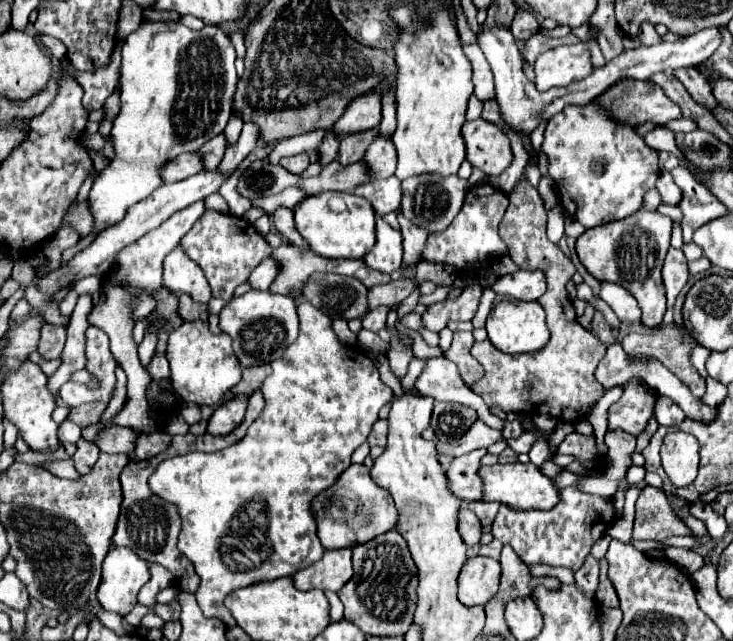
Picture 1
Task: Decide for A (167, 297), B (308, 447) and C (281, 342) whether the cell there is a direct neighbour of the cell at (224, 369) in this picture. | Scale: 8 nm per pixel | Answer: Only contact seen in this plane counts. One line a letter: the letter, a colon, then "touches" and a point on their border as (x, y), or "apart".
A: touches (169, 334)
B: apart
C: touches (233, 348)

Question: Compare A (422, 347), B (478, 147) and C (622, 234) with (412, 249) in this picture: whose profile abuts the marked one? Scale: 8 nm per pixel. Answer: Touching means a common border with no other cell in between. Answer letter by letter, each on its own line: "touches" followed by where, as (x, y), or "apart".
A: apart
B: apart
C: apart

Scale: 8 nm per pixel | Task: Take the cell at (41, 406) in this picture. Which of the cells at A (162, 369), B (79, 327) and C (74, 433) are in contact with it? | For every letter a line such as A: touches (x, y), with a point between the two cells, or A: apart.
A: apart
B: touches (49, 388)
C: touches (57, 433)

